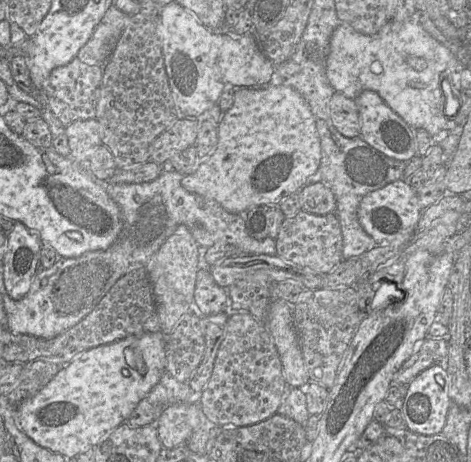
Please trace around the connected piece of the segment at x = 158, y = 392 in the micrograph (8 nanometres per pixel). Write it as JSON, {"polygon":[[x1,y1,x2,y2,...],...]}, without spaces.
{"polygon":[[164,371,159,382,147,395,153,406,169,406,182,403,197,403,201,393,194,392,187,382,177,381]]}

